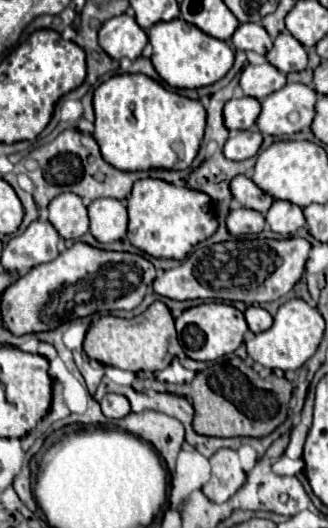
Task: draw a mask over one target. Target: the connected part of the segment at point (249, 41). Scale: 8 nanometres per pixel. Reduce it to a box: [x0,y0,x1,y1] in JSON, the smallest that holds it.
[232,24,272,54]

